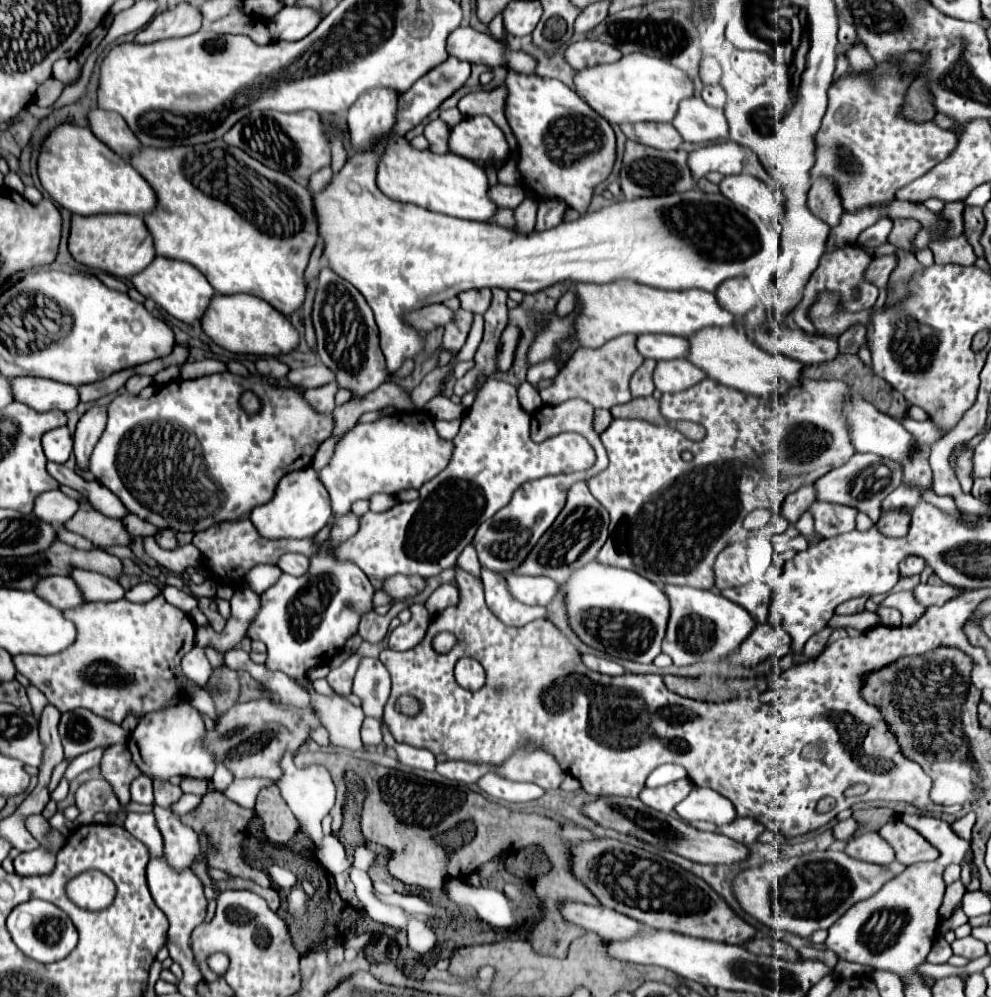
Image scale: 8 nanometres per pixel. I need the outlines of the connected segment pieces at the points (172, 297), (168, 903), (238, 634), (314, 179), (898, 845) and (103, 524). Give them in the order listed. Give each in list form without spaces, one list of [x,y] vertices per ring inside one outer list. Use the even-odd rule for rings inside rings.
[[[157,256],[149,266],[149,270],[133,276],[131,282],[145,298],[151,298],[155,304],[159,304],[171,316],[175,316],[185,324],[201,322],[201,316],[205,314],[211,298],[215,296],[213,286],[209,286],[209,280],[195,266],[181,260],[167,260],[163,256]]]
[[[159,856],[147,864],[147,884],[149,884],[155,904],[165,912],[165,916],[169,920],[167,948],[171,954],[171,936],[179,936],[179,932],[181,932],[181,936],[189,936],[191,930],[195,926],[199,926],[207,916],[207,898],[203,892],[203,882],[197,878],[197,874],[191,868],[175,870],[173,866],[169,866],[165,856]]]
[[[237,588],[231,598],[231,616],[221,634],[213,634],[213,628],[205,625],[197,628],[197,646],[213,646],[217,652],[231,650],[245,636],[253,620],[261,610],[261,598],[251,588]]]
[[[323,168],[321,172],[317,172],[317,176],[311,176],[311,180],[309,180],[309,190],[315,194],[319,194],[319,192],[323,192],[327,186],[329,186],[329,180],[333,178],[333,172],[331,172],[331,168]]]
[[[901,820],[887,822],[879,834],[893,846],[897,860],[903,864],[915,864],[915,862],[925,862],[925,860],[935,860],[939,856],[939,850],[931,846],[917,830],[907,826]]]
[[[79,508],[77,514],[69,522],[65,522],[65,528],[89,538],[99,548],[133,544],[133,536],[127,532],[121,520],[109,520],[107,516],[101,516],[91,508]]]

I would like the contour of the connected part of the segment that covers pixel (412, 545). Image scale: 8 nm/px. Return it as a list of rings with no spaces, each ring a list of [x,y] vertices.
[[[489,378],[485,386],[477,392],[477,398],[465,418],[461,420],[461,430],[453,438],[453,456],[449,460],[449,466],[439,472],[433,480],[423,484],[423,500],[417,498],[413,502],[399,502],[391,510],[375,514],[367,512],[361,516],[361,528],[349,544],[341,544],[337,552],[341,556],[353,560],[371,580],[383,580],[391,574],[407,574],[407,576],[421,576],[431,578],[441,574],[445,568],[453,568],[457,562],[457,556],[463,552],[467,544],[473,542],[473,536],[479,528],[479,524],[487,518],[491,518],[499,508],[503,508],[511,494],[527,480],[543,478],[549,474],[567,474],[577,470],[587,470],[595,462],[595,452],[589,446],[589,442],[575,432],[563,432],[559,436],[549,438],[547,442],[535,444],[530,438],[531,415],[527,413],[519,400],[517,400],[517,388]]]

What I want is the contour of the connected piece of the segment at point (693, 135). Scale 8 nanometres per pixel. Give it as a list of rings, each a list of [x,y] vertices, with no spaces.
[[[703,98],[681,100],[681,108],[673,120],[685,142],[715,142],[729,138],[729,122],[723,108],[713,108]]]

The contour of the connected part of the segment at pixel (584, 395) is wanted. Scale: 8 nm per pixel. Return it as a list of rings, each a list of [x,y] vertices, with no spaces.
[[[617,336],[609,342],[605,342],[599,348],[585,348],[579,346],[569,354],[569,358],[563,362],[557,380],[547,388],[541,390],[543,404],[557,406],[569,398],[581,398],[589,402],[593,408],[613,408],[617,404],[625,404],[631,400],[629,392],[629,380],[633,372],[643,364],[643,356],[637,352],[637,336]]]

